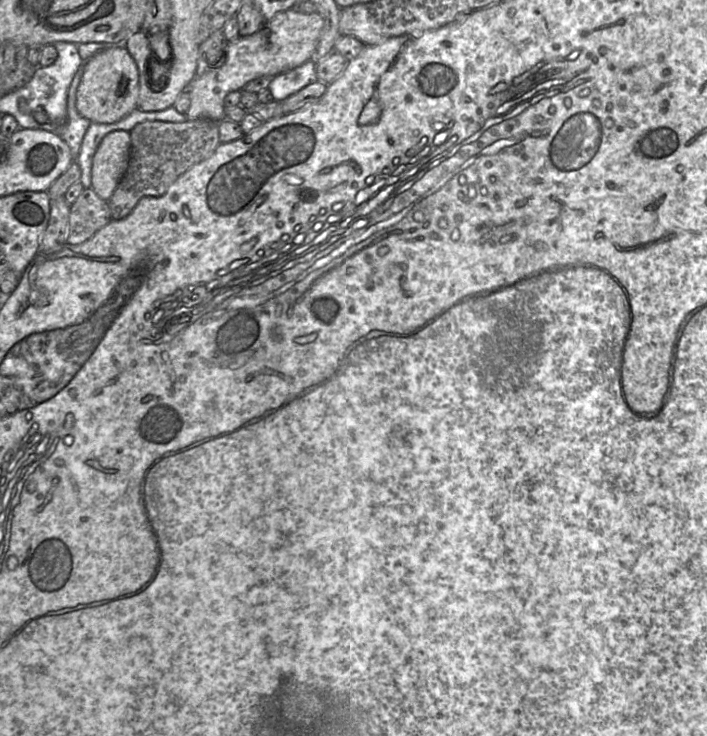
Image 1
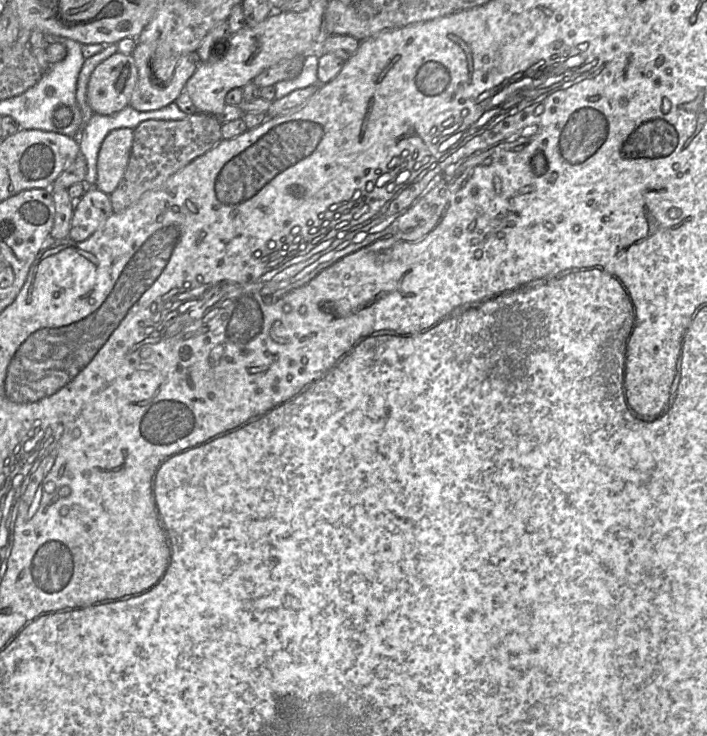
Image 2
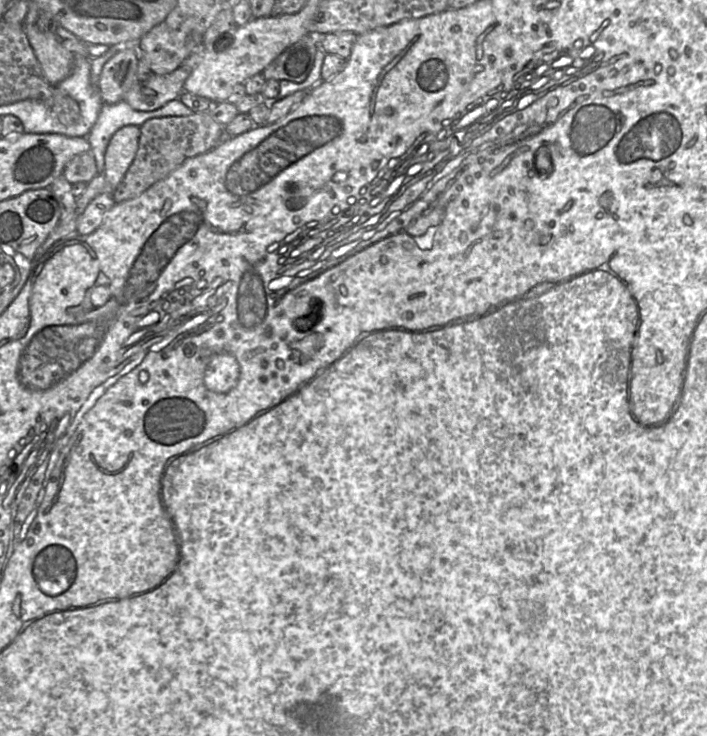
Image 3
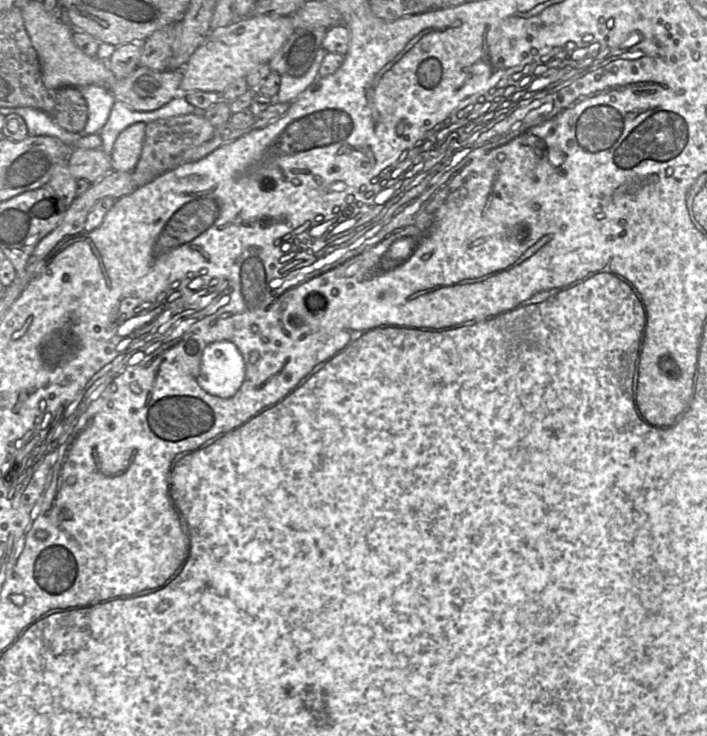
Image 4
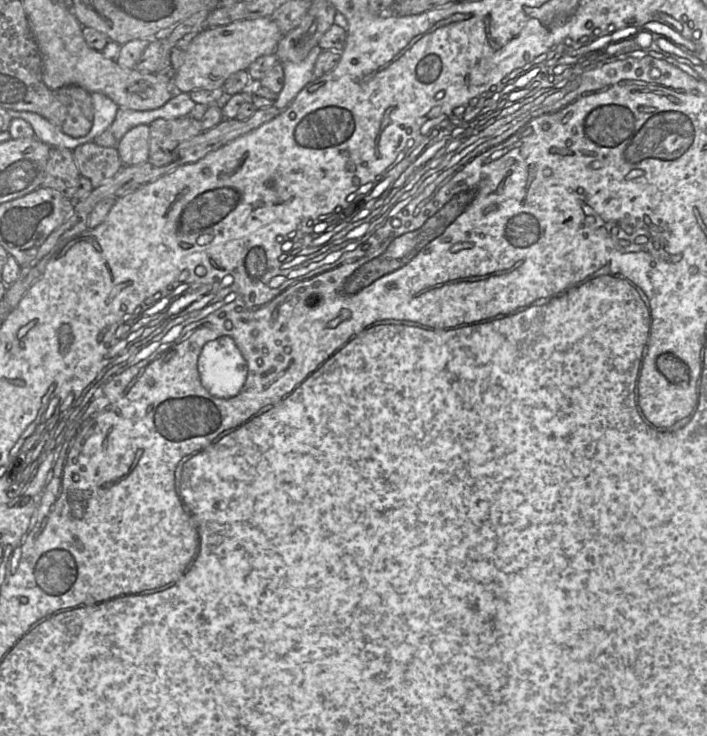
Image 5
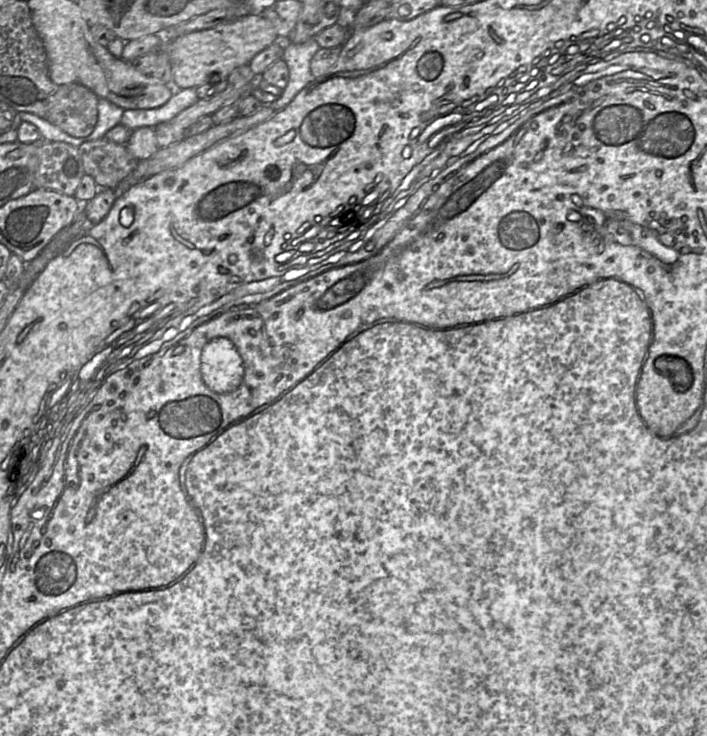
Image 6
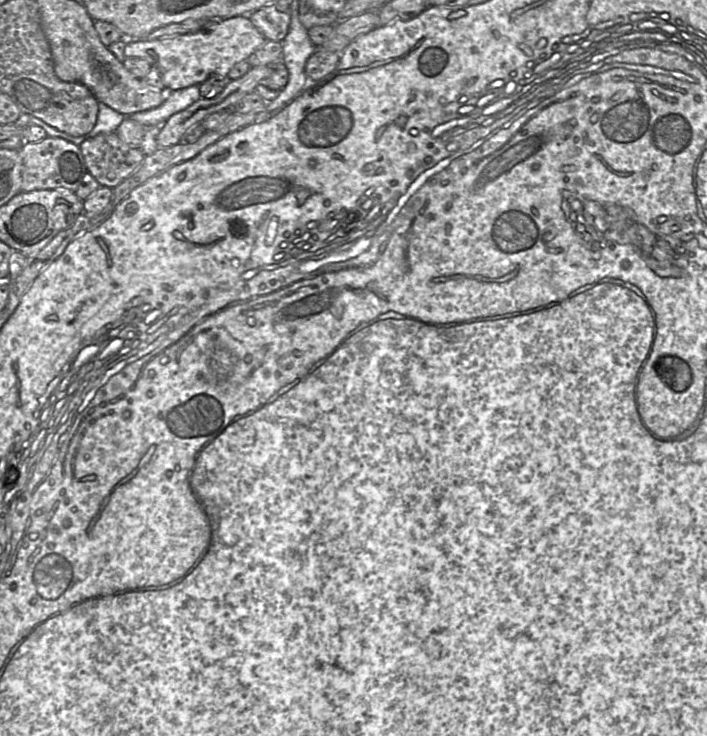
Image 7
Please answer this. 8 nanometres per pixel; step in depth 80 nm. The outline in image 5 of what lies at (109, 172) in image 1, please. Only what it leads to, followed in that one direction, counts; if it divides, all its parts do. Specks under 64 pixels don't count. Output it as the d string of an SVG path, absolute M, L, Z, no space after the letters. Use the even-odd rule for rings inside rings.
M149 125L130 129L118 142L117 151L124 166L135 166L148 161Z

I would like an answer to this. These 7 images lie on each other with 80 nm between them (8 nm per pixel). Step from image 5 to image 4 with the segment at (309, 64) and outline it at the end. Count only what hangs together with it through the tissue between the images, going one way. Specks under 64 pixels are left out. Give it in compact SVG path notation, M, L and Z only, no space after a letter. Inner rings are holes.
M320 47L308 71L300 77L288 74L281 75L280 89L274 98L274 102L291 103L314 83L319 77L318 71L327 53L324 48Z

